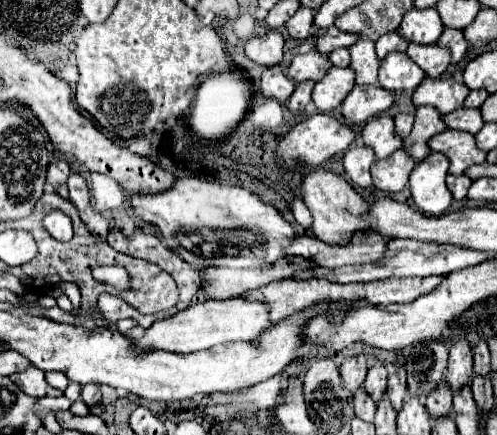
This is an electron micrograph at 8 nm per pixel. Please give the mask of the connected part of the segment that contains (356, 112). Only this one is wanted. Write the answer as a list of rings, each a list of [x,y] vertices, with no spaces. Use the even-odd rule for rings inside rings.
[[[354,85],[352,93],[342,103],[342,115],[352,125],[360,125],[374,115],[380,115],[394,103],[396,95],[386,93],[382,87],[368,87],[368,85]]]

